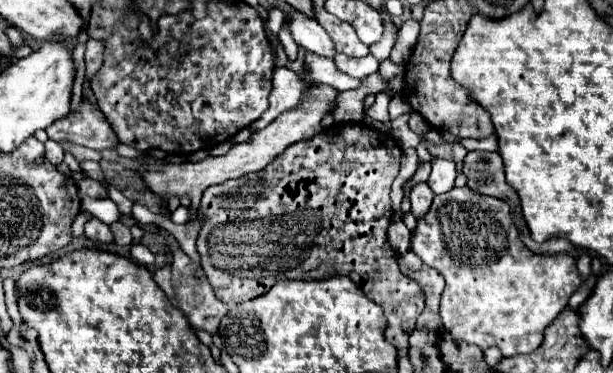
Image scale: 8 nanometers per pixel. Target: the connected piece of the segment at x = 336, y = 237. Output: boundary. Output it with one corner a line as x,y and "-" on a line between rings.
337,123
321,133
317,133
315,137
311,137
309,141
299,141
297,145
289,145
289,149
285,149
279,157
275,157
265,169
261,169
261,173
251,173
239,179
229,179
221,185
213,185
209,189
205,189
201,205
197,209
197,215
203,221
201,233
199,233
199,241
197,241
197,251
201,255
201,265
207,273
207,279
211,283
211,287
215,289
217,297
223,303
245,303
253,297
259,297
261,293
267,293
277,281
287,281
287,279
327,279
333,275
347,275
351,277
351,281
355,281
365,297
369,297
371,301
375,301
377,305
381,305
383,315
387,319
387,327
385,327
385,339
395,345
399,351
407,351
409,347
409,335
413,331
413,325
417,321
417,317
423,311
423,303
425,297
421,293
421,287
407,279
399,267
397,267
397,253
391,249
389,241
387,241
387,227
389,227
389,219
391,219
391,199
389,199
389,191
391,191
391,183
399,173
399,163
401,163
401,147
397,145
397,141
383,131
377,131
365,123

